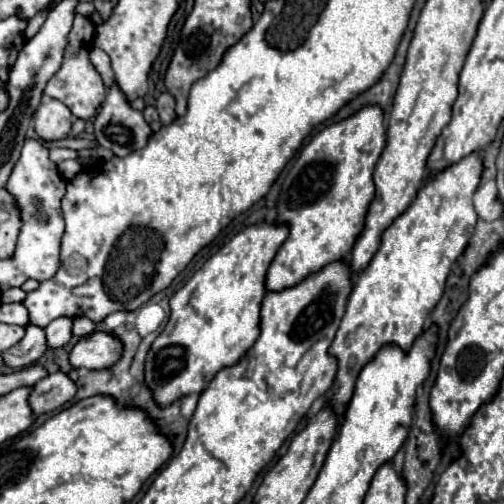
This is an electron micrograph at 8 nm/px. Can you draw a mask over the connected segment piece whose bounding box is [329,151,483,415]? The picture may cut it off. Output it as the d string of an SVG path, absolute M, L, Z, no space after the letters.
M473 151L459 163L441 171L433 171L423 179L413 203L381 233L381 247L357 275L337 337L329 347L329 353L339 361L335 379L339 389L331 397L337 415L343 415L353 395L353 385L361 367L385 343L397 343L407 351L423 331L427 315L443 295L453 263L465 251L473 235L477 223L473 195L481 183L481 175L483 155L479 151Z

